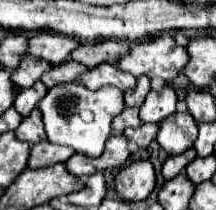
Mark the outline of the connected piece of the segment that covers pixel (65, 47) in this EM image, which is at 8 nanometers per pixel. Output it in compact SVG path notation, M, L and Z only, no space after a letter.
M40 32L34 38L30 38L28 54L34 58L42 58L52 62L54 66L64 64L70 60L70 52L78 48L80 42L74 40L72 36L62 36L62 34L50 34L50 32Z

